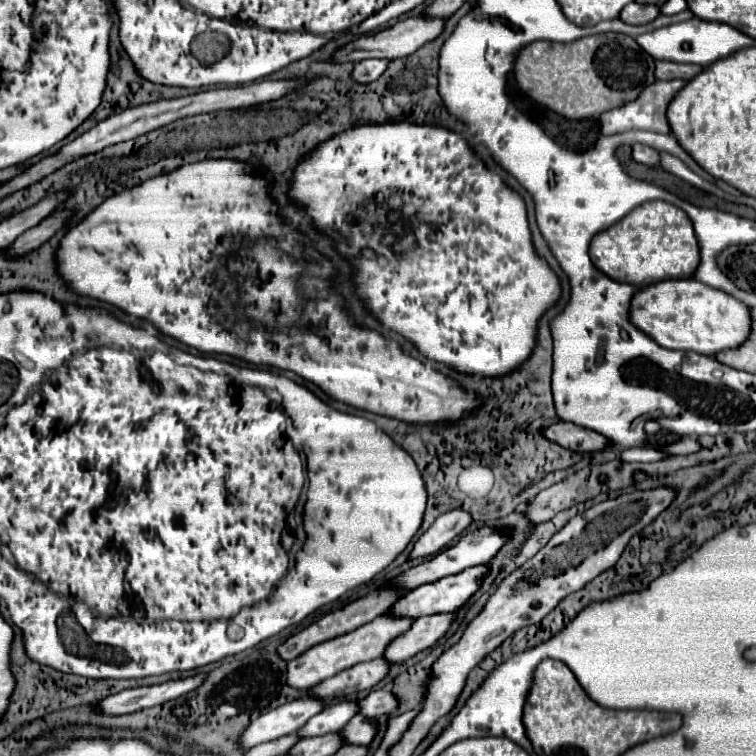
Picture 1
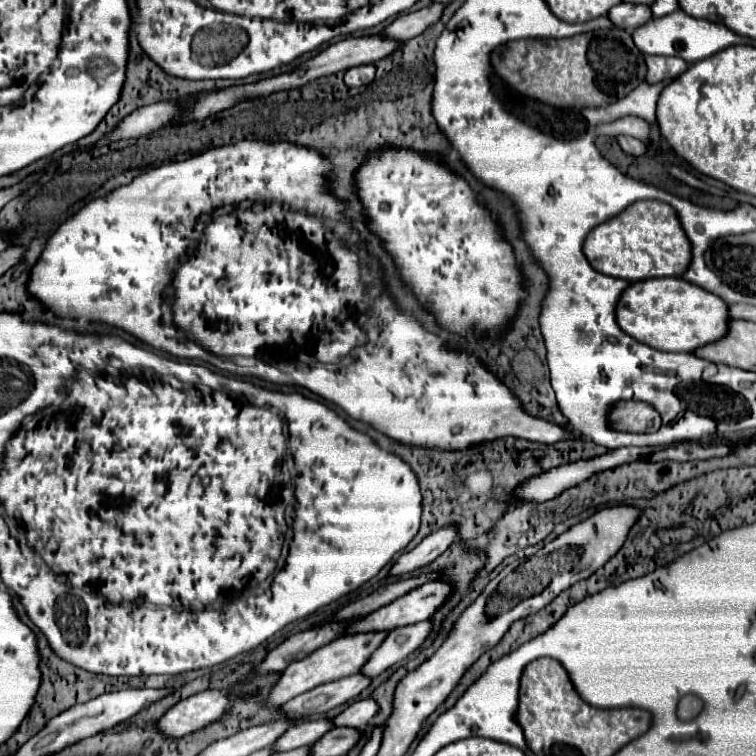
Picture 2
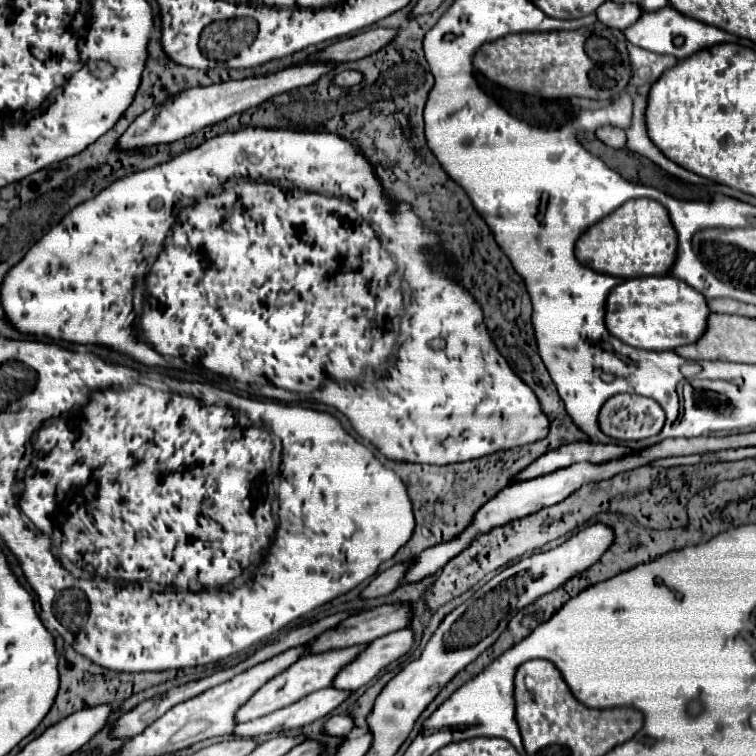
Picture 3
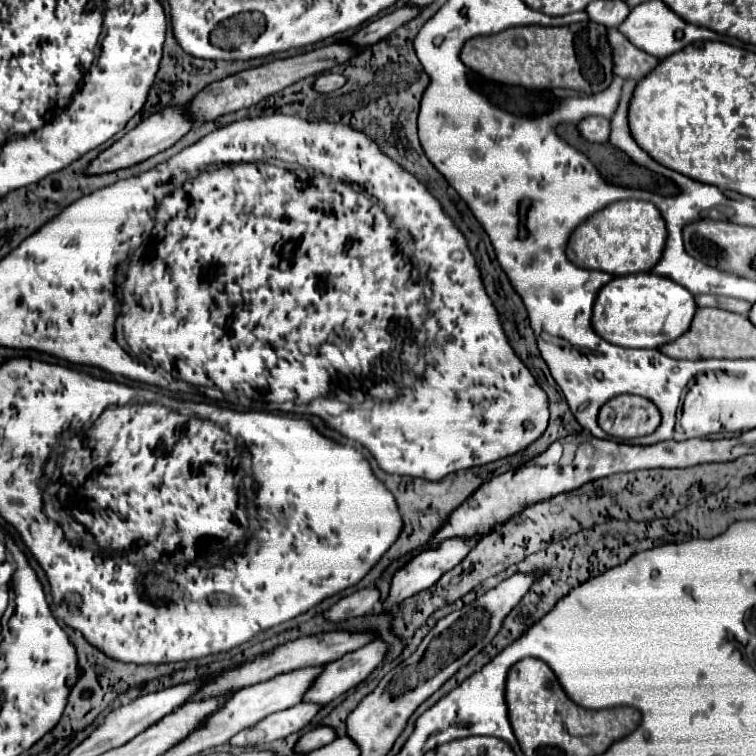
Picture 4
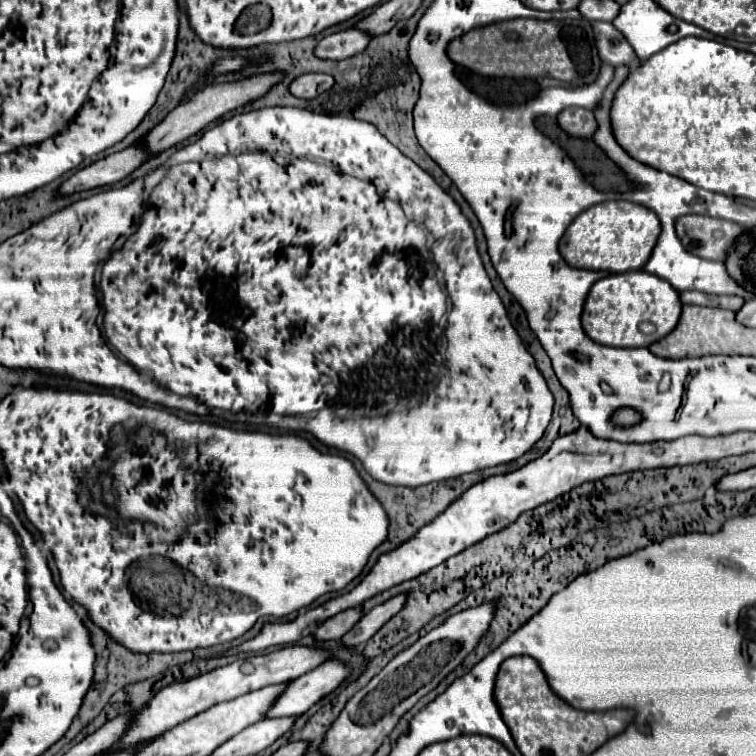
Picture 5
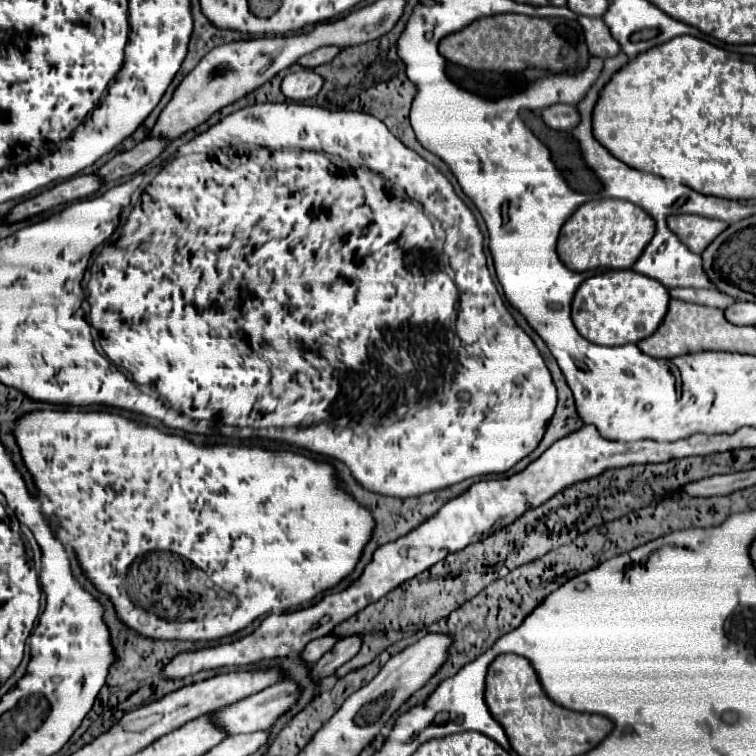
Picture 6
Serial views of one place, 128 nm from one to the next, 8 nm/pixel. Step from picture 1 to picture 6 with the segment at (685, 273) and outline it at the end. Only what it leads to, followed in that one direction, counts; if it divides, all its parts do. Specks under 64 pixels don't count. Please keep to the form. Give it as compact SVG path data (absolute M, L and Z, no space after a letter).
M602 198L582 204L562 226L558 238L558 256L574 272L596 268L624 270L632 268L656 232L656 222L640 206L628 200Z

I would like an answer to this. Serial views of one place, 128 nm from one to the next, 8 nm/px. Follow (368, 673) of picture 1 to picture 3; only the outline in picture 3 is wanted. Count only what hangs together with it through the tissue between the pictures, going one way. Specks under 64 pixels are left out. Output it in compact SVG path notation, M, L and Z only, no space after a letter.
M322 688L312 692L310 696L304 696L302 700L294 702L292 706L280 708L272 714L266 714L262 718L238 724L234 734L254 738L270 732L284 732L292 728L302 728L306 724L312 724L318 718L328 716L334 708L338 708L352 692L342 692L340 688Z

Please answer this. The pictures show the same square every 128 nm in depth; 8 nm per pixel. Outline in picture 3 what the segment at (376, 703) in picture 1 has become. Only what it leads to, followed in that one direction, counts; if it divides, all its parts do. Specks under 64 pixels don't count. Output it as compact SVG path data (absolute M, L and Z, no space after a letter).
M350 714L332 716L332 718L328 718L328 722L324 724L326 734L332 734L332 736L346 736L352 728L354 728L354 718L352 718Z

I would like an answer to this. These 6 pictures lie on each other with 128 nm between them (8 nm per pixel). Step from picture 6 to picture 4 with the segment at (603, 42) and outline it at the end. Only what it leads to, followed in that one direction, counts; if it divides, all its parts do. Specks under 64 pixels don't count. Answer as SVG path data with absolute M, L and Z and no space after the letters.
M616 28L608 30L608 40L614 50L614 72L624 80L632 78L640 82L660 64L660 58L648 56L644 50L630 44L628 38L624 38Z

